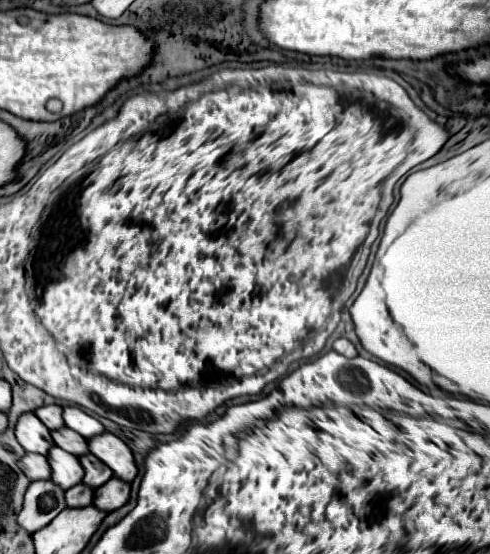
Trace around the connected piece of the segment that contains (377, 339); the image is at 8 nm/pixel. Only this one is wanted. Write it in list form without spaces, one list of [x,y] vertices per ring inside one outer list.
[[[371,273],[367,279],[367,285],[363,287],[361,295],[355,299],[355,303],[351,305],[351,317],[355,323],[355,331],[363,343],[363,347],[375,355],[377,359],[381,359],[387,365],[393,365],[397,369],[403,369],[405,373],[409,373],[413,379],[417,379],[421,385],[427,387],[439,387],[443,391],[457,391],[457,387],[453,387],[451,381],[447,379],[439,379],[439,375],[435,375],[435,371],[431,371],[431,367],[427,367],[417,355],[415,349],[411,347],[411,343],[407,343],[407,339],[403,339],[403,331],[399,331],[399,327],[395,327],[395,323],[391,323],[391,315],[387,315],[387,307],[383,307],[383,291],[379,291],[379,279],[375,279],[375,275]]]

